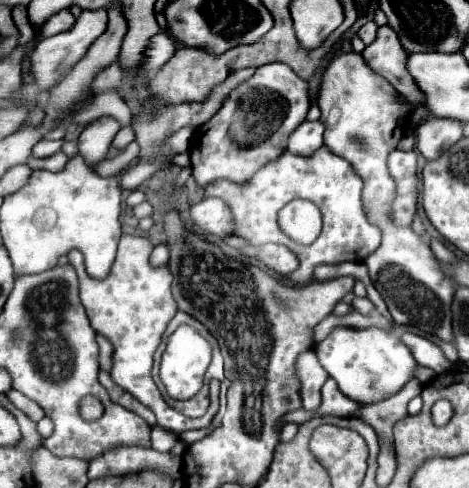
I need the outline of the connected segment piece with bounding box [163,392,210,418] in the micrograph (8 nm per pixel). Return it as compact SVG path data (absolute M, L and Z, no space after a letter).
M199 392L199 395L195 395L187 400L175 400L175 398L171 398L171 396L163 396L165 398L165 402L171 406L171 408L175 408L177 412L181 412L181 414L185 414L185 416L189 416L189 418L199 418L199 416L203 416L207 411L210 403L200 403L206 397L206 393Z

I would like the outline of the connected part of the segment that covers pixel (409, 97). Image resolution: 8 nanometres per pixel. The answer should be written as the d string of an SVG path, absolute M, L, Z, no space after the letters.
M381 26L377 30L377 38L365 46L361 56L373 70L387 78L409 104L421 106L425 102L423 90L407 70L407 52L401 48L395 32L389 26Z

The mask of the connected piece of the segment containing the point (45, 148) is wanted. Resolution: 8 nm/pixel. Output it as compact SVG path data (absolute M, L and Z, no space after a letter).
M41 140L33 148L33 158L47 158L47 156L59 152L61 144L63 144L63 140L57 140L57 142L55 140Z

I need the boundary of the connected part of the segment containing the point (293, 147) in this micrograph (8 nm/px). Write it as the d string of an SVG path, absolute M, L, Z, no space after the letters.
M303 122L297 132L289 138L287 150L295 156L311 156L323 146L323 132L325 126L321 122Z

